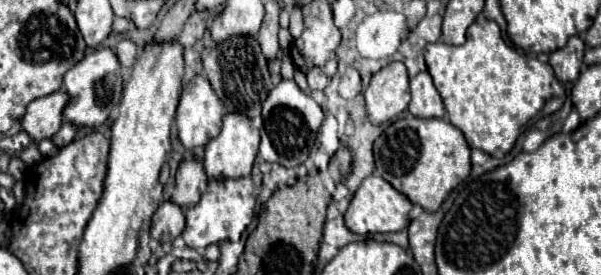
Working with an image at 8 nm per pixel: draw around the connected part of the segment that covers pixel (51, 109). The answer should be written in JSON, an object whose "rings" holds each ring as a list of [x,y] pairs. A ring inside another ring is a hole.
{"rings":[[[58,90],[48,96],[32,100],[26,114],[22,116],[22,126],[32,140],[52,138],[64,124],[64,108],[68,104],[68,92]]]}

